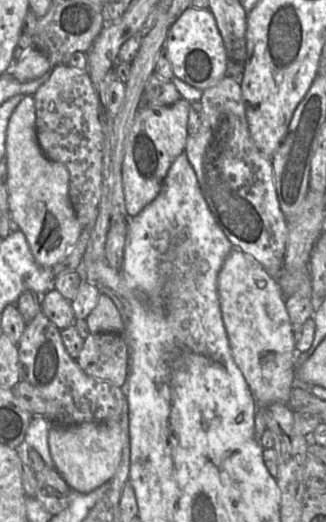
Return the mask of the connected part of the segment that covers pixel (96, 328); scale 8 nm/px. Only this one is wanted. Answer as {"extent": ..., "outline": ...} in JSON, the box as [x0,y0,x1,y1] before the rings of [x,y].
{"extent":[86,292,124,333],"outline":[[[101,292],[97,304],[86,318],[90,333],[124,331],[124,320],[116,308],[112,299]]]}

